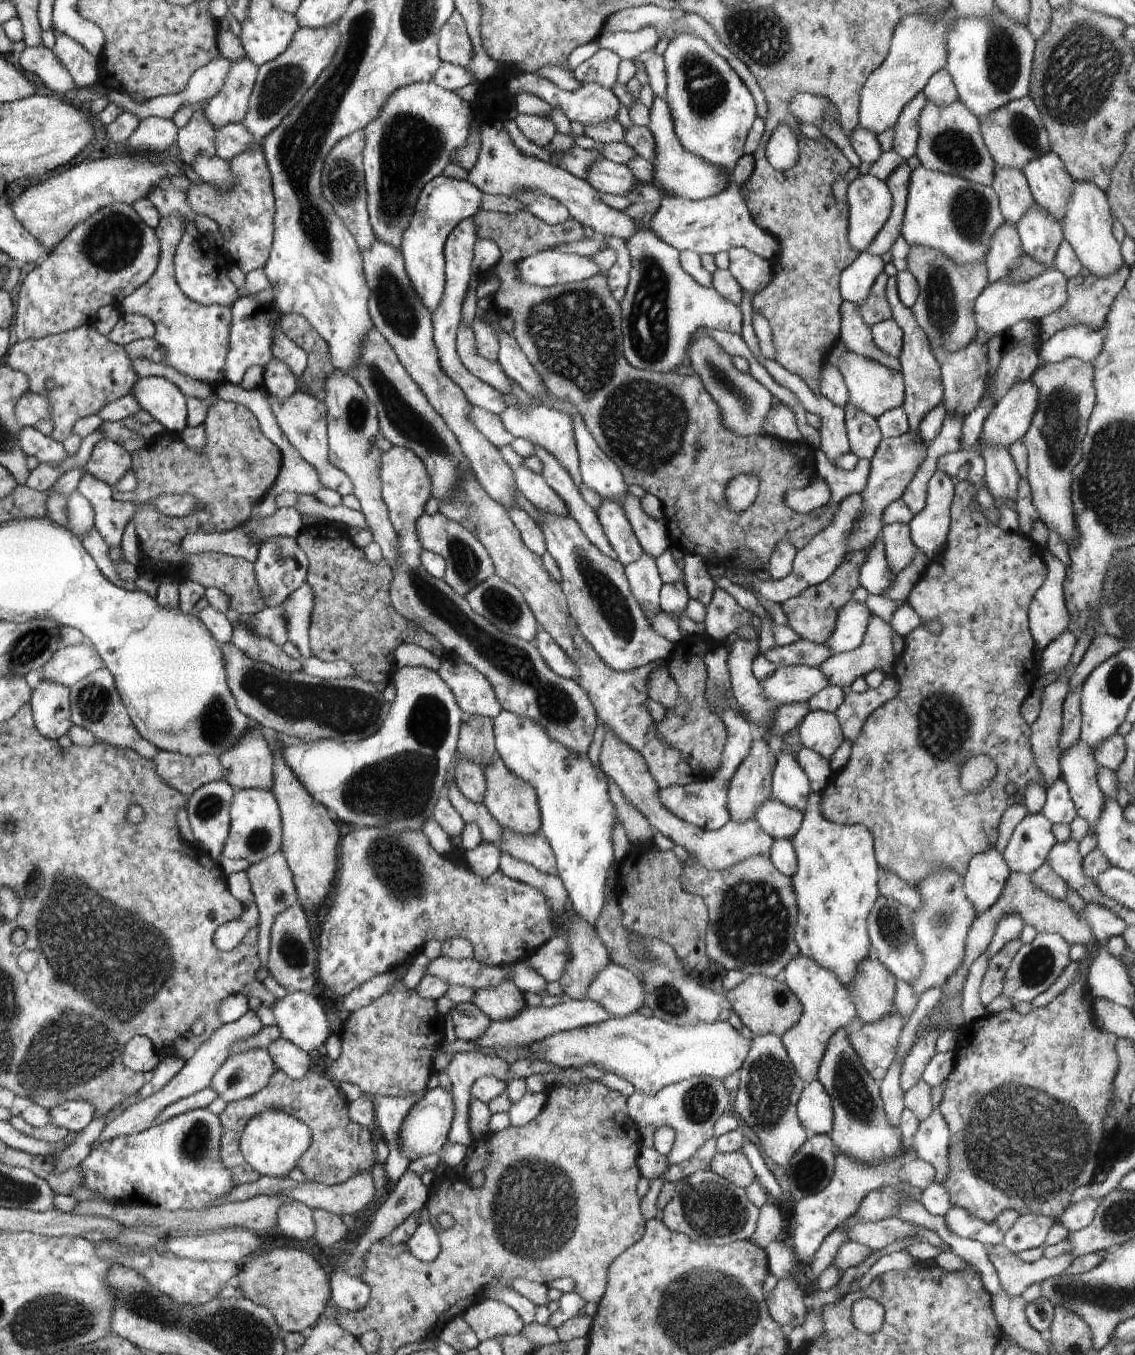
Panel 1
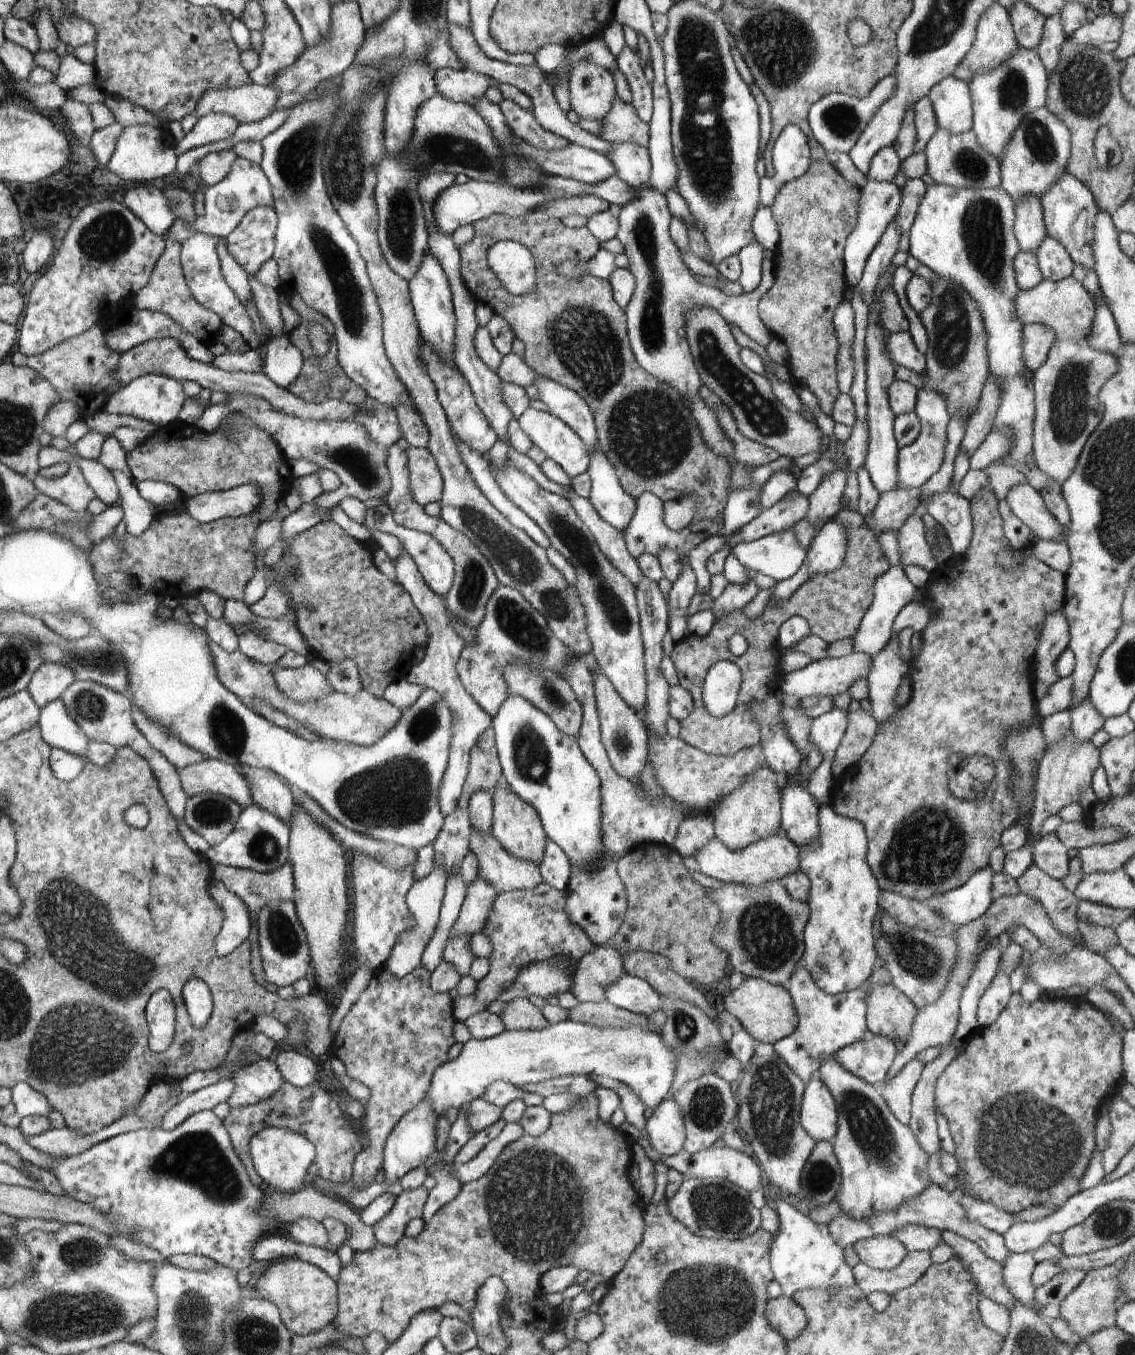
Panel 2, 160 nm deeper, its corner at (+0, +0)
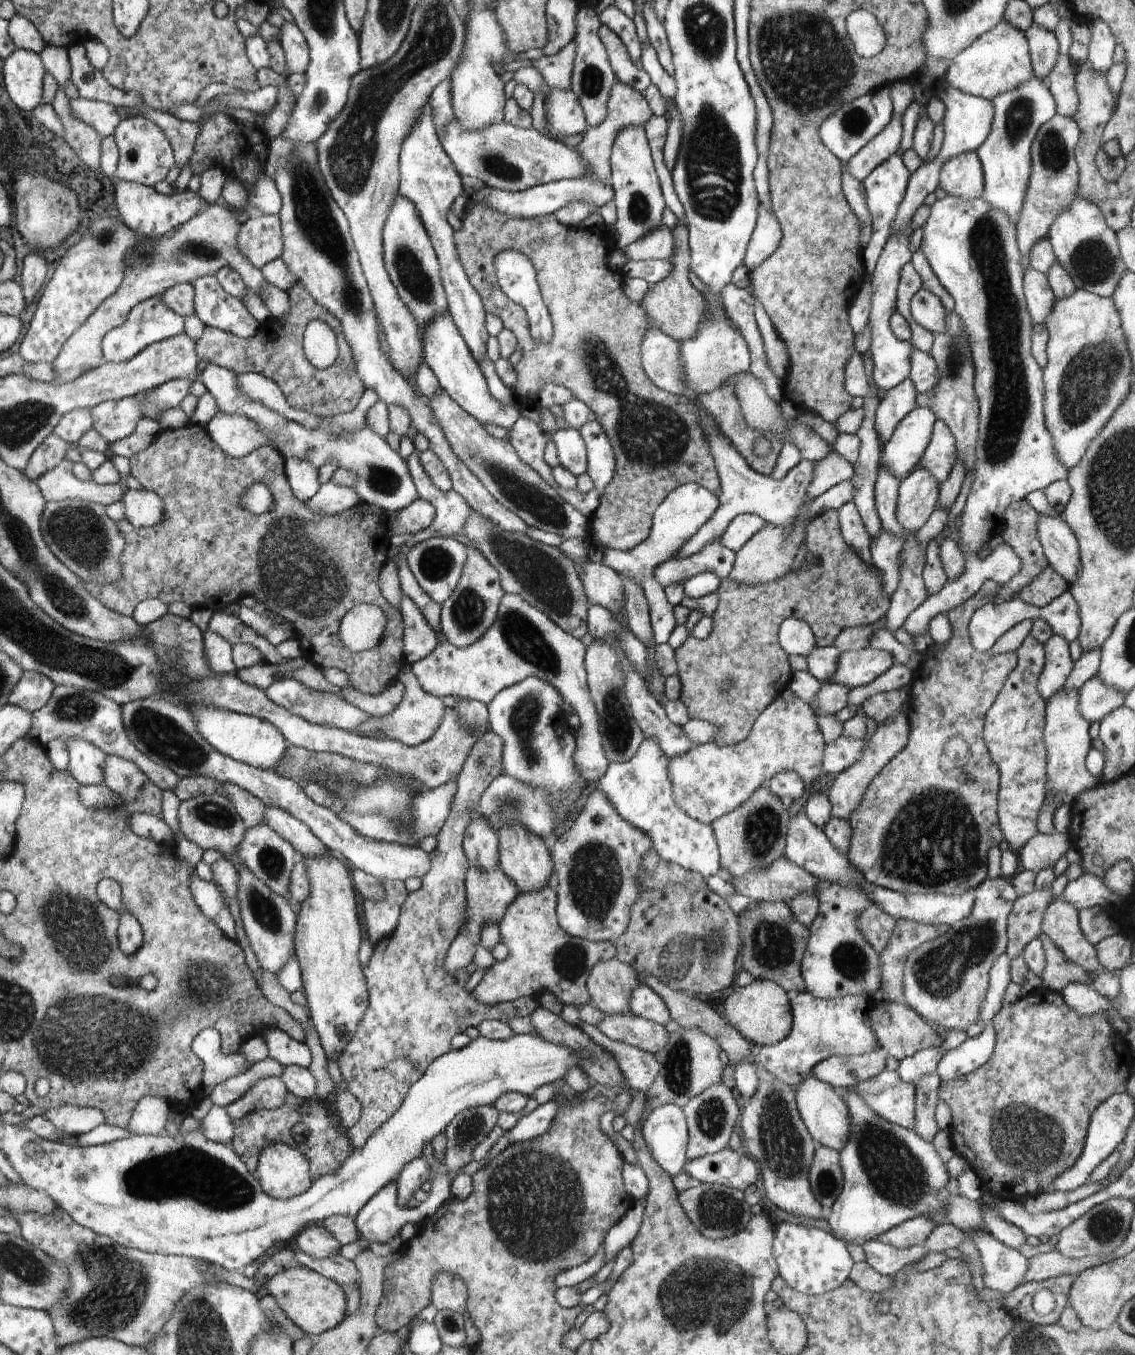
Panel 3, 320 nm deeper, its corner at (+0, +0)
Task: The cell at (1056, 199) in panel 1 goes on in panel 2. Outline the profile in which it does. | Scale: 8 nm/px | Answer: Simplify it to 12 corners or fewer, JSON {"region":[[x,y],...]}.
{"region":[[1066,170],[1041,197],[1045,230],[1094,270],[1099,206]]}

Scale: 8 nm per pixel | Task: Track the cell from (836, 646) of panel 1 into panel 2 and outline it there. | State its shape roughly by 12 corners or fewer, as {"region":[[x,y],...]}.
{"region":[[902,566],[874,582],[872,605],[852,636],[852,652],[873,658],[918,589]]}

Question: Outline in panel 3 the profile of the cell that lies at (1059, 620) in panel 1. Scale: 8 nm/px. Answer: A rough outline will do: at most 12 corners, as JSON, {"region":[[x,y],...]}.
{"region":[[1069,637],[1043,645],[1038,694],[1048,702],[1063,689],[1073,662]]}

